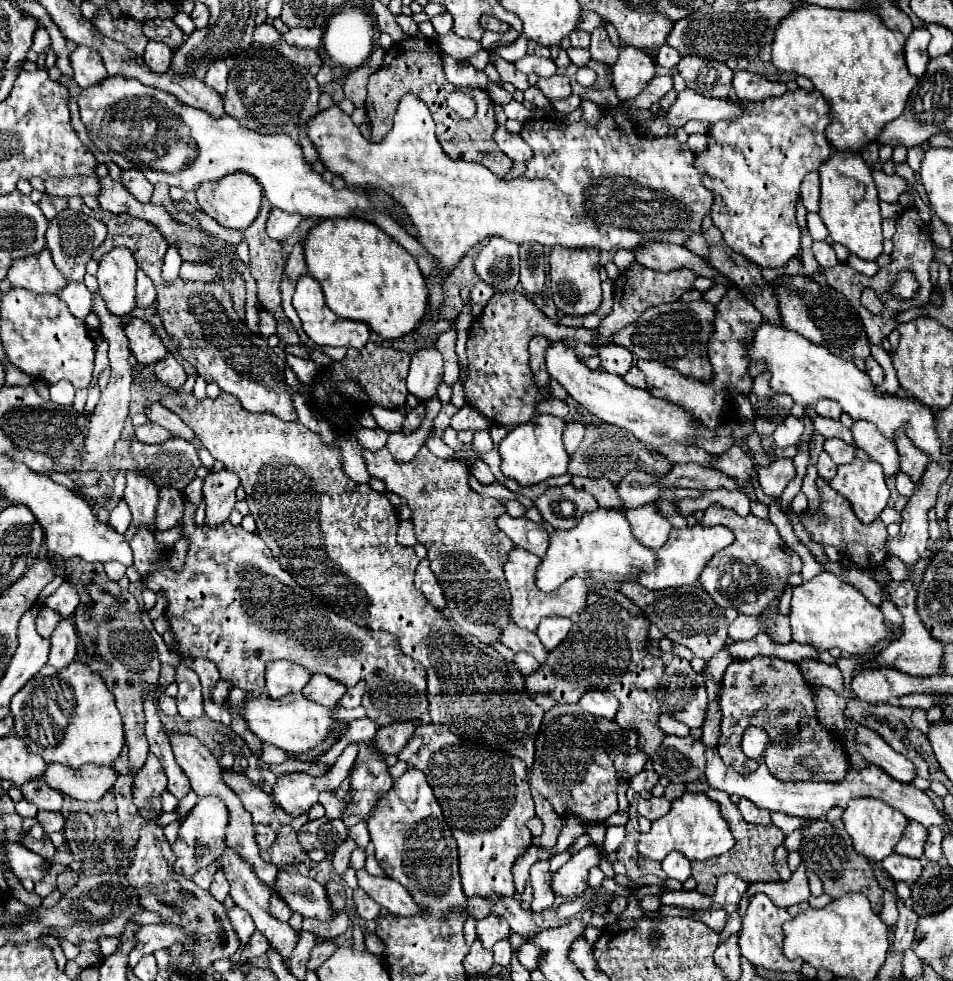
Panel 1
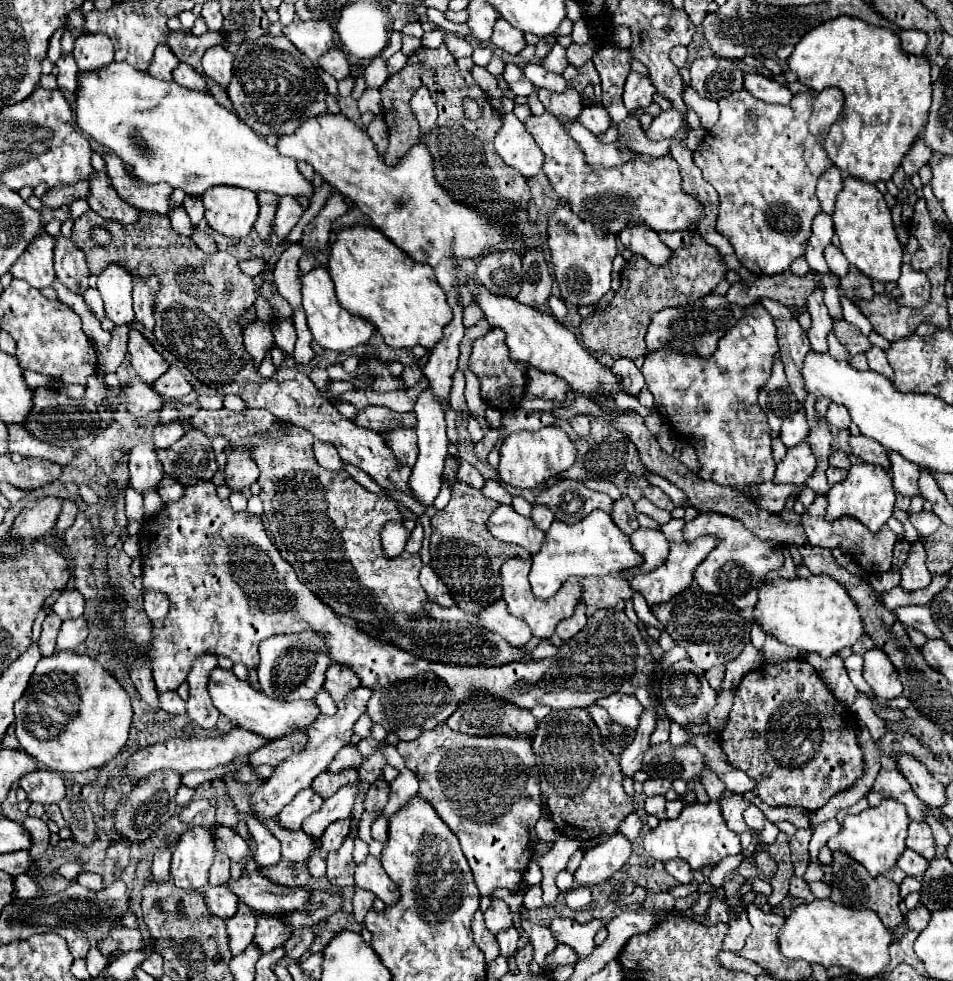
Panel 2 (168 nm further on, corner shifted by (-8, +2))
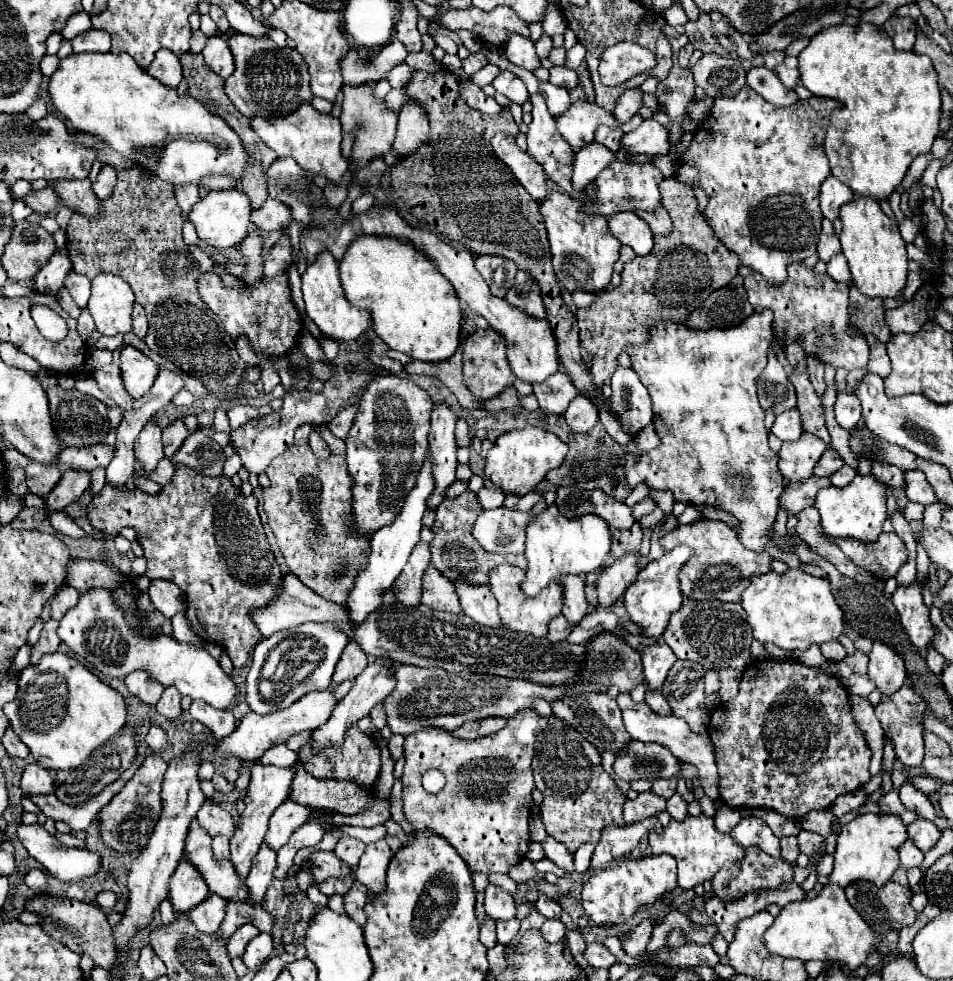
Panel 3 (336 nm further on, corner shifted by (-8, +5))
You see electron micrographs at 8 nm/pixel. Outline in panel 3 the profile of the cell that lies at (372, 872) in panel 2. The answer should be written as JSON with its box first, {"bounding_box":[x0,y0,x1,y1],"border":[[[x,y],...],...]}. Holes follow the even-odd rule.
{"bounding_box":[355,836,401,894],"border":[[[383,836],[381,840],[367,844],[365,854],[355,868],[355,880],[365,884],[373,894],[385,890],[385,874],[391,856],[401,848],[401,840],[397,836]]]}

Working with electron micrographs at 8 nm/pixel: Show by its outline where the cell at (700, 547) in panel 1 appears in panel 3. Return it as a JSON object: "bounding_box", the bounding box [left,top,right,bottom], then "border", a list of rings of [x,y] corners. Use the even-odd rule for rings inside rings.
{"bounding_box":[623,546,693,638],"border":[[[677,546],[669,552],[665,552],[659,560],[649,562],[645,566],[645,570],[639,572],[639,578],[625,590],[625,594],[623,594],[625,608],[631,616],[631,620],[643,626],[645,636],[659,638],[665,632],[665,626],[669,622],[669,614],[681,606],[683,592],[681,592],[677,574],[691,556],[693,556],[693,550],[689,546]]]}

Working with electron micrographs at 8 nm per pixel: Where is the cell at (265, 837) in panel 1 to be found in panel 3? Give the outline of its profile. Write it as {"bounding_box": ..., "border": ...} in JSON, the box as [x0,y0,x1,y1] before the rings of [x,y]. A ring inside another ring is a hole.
{"bounding_box":[247,844,277,904],"border":[[[261,844],[255,860],[253,860],[253,868],[247,876],[247,886],[251,892],[249,904],[261,904],[265,890],[269,888],[269,884],[273,882],[273,868],[277,860],[277,852],[273,852],[267,844]]]}

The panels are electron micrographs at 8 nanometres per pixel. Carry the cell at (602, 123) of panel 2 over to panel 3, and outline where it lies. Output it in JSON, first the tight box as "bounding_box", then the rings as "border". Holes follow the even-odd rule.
{"bounding_box":[595,126,623,152],"border":[[[599,126],[597,132],[595,132],[595,142],[607,146],[607,148],[613,150],[613,152],[619,150],[621,138],[623,138],[623,130],[613,130],[613,128],[609,128],[609,126]]]}

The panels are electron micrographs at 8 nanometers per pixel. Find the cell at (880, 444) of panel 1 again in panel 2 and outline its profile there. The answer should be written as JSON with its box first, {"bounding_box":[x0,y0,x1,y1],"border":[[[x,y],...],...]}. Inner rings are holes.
{"bounding_box":[891,453,921,497],"border":[[[891,453],[891,477],[895,489],[905,497],[921,495],[919,491],[919,467],[915,463],[909,463],[907,459],[901,459],[901,455]]]}

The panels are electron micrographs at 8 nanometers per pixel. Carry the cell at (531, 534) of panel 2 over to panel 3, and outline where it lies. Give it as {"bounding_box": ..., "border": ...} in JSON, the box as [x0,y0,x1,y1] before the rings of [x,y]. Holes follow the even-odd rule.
{"bounding_box":[473,508,529,554],"border":[[[511,508],[483,510],[473,526],[473,536],[477,542],[495,554],[519,554],[525,552],[525,528],[529,524],[529,514]]]}

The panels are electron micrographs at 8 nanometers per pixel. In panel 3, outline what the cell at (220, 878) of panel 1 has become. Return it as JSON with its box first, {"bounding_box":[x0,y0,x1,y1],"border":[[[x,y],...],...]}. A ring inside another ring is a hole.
{"bounding_box":[189,892,227,932],"border":[[[211,892],[205,902],[197,904],[197,908],[189,910],[189,918],[197,926],[197,930],[215,932],[215,930],[219,930],[219,924],[225,918],[225,910],[227,910],[227,900]]]}

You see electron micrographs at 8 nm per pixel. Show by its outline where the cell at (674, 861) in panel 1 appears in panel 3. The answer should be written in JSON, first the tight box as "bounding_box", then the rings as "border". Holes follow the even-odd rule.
{"bounding_box":[581,854,677,924],"border":[[[661,854],[661,856],[645,856],[639,860],[627,860],[617,866],[597,870],[591,874],[591,878],[585,882],[581,900],[587,916],[595,924],[619,924],[631,918],[631,914],[639,906],[647,906],[653,902],[653,898],[659,898],[665,892],[671,892],[677,886],[677,866],[673,856]]]}

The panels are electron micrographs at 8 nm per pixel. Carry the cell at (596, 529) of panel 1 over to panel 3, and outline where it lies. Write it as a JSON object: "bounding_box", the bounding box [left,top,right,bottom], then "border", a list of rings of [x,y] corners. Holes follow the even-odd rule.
{"bounding_box":[521,506,611,596],"border":[[[549,506],[545,512],[535,516],[527,526],[527,542],[525,542],[525,558],[527,558],[527,578],[521,584],[525,596],[537,596],[551,582],[559,582],[565,574],[589,574],[603,566],[605,554],[611,548],[609,524],[599,516],[587,514],[581,518],[565,518],[557,506]]]}

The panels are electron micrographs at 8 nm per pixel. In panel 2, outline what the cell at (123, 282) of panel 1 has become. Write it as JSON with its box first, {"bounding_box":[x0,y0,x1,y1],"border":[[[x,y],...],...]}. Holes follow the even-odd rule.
{"bounding_box":[97,265,133,325],"border":[[[109,265],[97,279],[97,291],[103,297],[107,319],[115,325],[131,325],[133,315],[133,277],[119,265]]]}

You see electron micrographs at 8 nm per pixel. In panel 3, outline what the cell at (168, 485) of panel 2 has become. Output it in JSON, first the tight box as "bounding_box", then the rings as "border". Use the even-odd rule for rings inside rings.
{"bounding_box":[147,458,175,486],"border":[[[163,458],[161,464],[157,464],[155,472],[147,474],[147,478],[153,480],[153,482],[157,482],[159,486],[167,486],[167,484],[171,484],[173,476],[175,476],[175,466],[169,462],[169,458]]]}

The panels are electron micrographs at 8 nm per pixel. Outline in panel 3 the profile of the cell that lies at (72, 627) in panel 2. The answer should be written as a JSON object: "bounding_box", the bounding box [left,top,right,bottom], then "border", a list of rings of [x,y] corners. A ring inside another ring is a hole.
{"bounding_box":[57,590,237,710],"border":[[[89,590],[79,598],[79,604],[71,608],[59,622],[57,630],[61,642],[65,642],[75,654],[83,656],[97,670],[107,676],[121,678],[133,670],[145,668],[155,680],[169,686],[173,684],[183,696],[205,700],[209,706],[219,710],[229,710],[235,704],[237,684],[223,672],[219,662],[209,656],[203,648],[189,644],[179,644],[173,636],[149,636],[145,634],[145,624],[141,622],[141,632],[133,634],[129,624],[123,620],[123,612],[115,608],[111,594],[107,590]]]}

